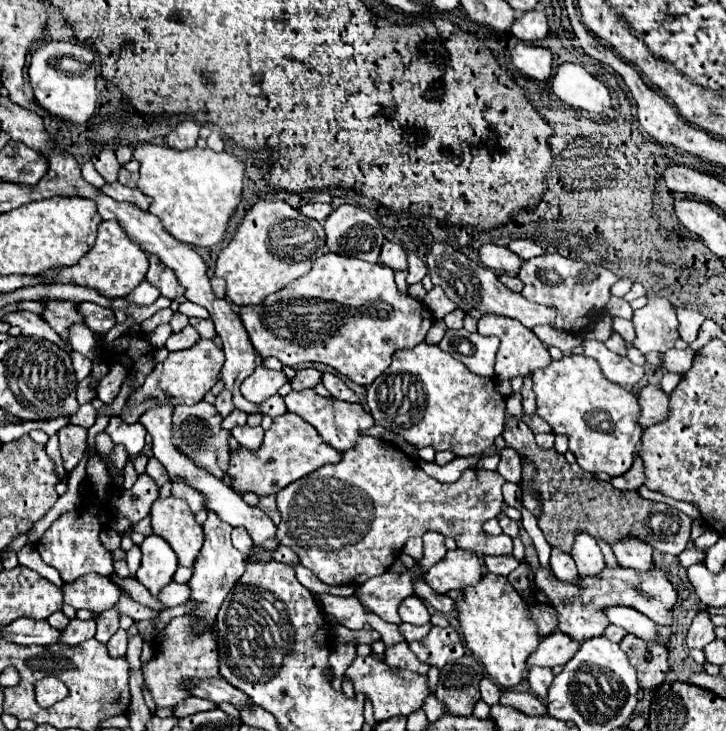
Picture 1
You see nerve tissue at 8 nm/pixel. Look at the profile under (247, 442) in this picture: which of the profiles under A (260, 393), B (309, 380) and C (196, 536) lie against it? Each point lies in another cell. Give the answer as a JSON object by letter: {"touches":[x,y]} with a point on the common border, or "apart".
{"A":"apart","B":"apart","C":"apart"}

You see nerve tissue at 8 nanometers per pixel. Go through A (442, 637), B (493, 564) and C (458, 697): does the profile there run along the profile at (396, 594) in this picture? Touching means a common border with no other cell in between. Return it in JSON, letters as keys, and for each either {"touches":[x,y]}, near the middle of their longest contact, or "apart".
{"A":"apart","B":"apart","C":"apart"}

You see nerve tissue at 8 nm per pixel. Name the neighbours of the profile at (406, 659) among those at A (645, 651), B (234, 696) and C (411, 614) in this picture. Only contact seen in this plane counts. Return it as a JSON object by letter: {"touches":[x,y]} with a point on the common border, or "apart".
{"A":"apart","B":"apart","C":"apart"}

